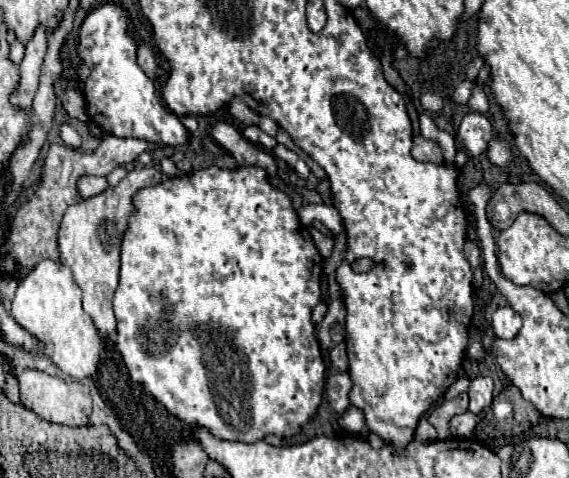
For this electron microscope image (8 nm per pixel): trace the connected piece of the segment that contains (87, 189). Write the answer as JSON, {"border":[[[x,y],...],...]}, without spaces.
{"border":[[[85,175],[85,177],[79,179],[79,185],[77,185],[77,187],[79,187],[81,197],[83,197],[83,199],[89,199],[89,197],[93,197],[93,195],[103,193],[103,191],[109,187],[109,183],[107,183],[105,177],[91,177],[91,175]]]}

